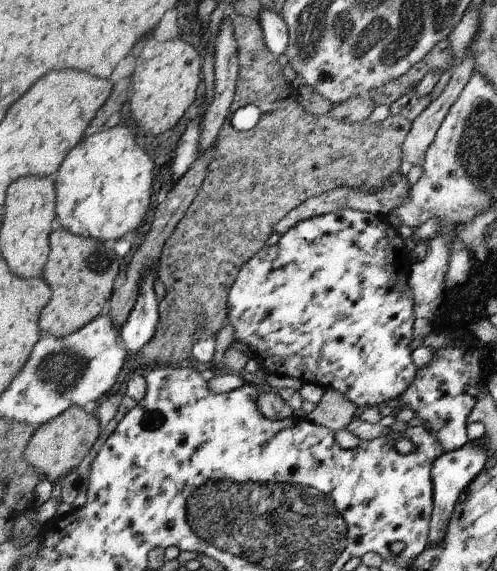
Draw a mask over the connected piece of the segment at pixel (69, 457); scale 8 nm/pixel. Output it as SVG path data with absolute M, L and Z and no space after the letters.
M71 406L50 422L35 429L25 456L28 464L34 468L39 477L50 479L55 484L60 476L66 476L86 458L100 434L101 426L98 426L96 414L88 414L82 410L82 407Z

